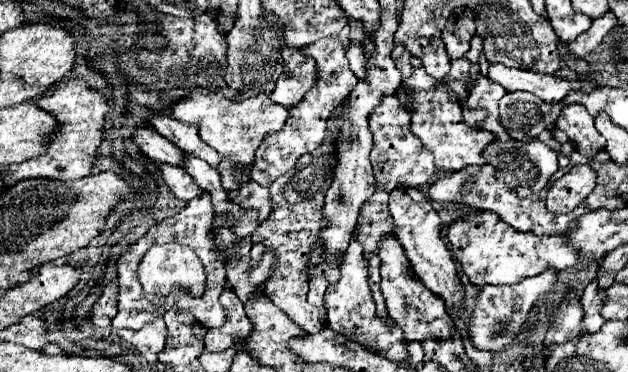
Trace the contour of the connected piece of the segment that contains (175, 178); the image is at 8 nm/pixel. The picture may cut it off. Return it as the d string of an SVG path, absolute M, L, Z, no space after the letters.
M159 162L155 166L161 172L161 176L163 176L165 184L169 186L169 190L177 198L189 202L191 198L195 198L195 196L201 194L201 188L191 180L191 176L187 172L183 172L183 168L175 168L171 164L159 164Z

